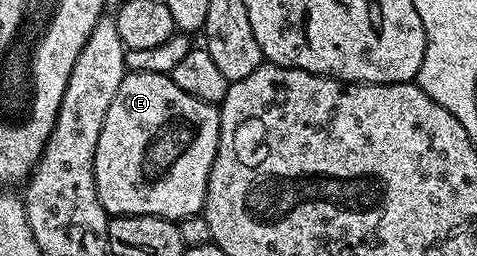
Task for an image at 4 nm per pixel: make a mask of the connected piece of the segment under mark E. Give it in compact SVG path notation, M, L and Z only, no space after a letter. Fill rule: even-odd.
M126 72L123 83L119 83L119 91L115 91L115 99L111 99L111 107L107 107L107 115L103 119L103 131L99 131L99 143L95 147L95 187L97 188L97 194L99 195L99 203L105 209L106 213L113 217L124 217L131 213L146 213L152 217L166 217L169 221L175 221L178 223L184 222L184 217L193 217L202 212L205 207L205 192L207 191L207 179L209 178L209 172L211 171L211 163L215 159L215 151L219 147L219 127L221 126L221 111L220 108L211 103L207 103L203 99L195 99L191 95L187 95L187 91L183 91L176 83L174 83L172 76L164 73L131 73Z

